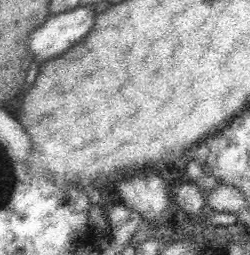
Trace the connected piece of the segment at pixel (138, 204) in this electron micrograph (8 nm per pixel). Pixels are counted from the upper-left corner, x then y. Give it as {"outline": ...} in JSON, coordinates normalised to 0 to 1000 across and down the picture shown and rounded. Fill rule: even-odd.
{"outline":[[[592,655],[472,718],[496,792],[584,867],[632,867],[672,812],[680,765],[656,702]]]}

